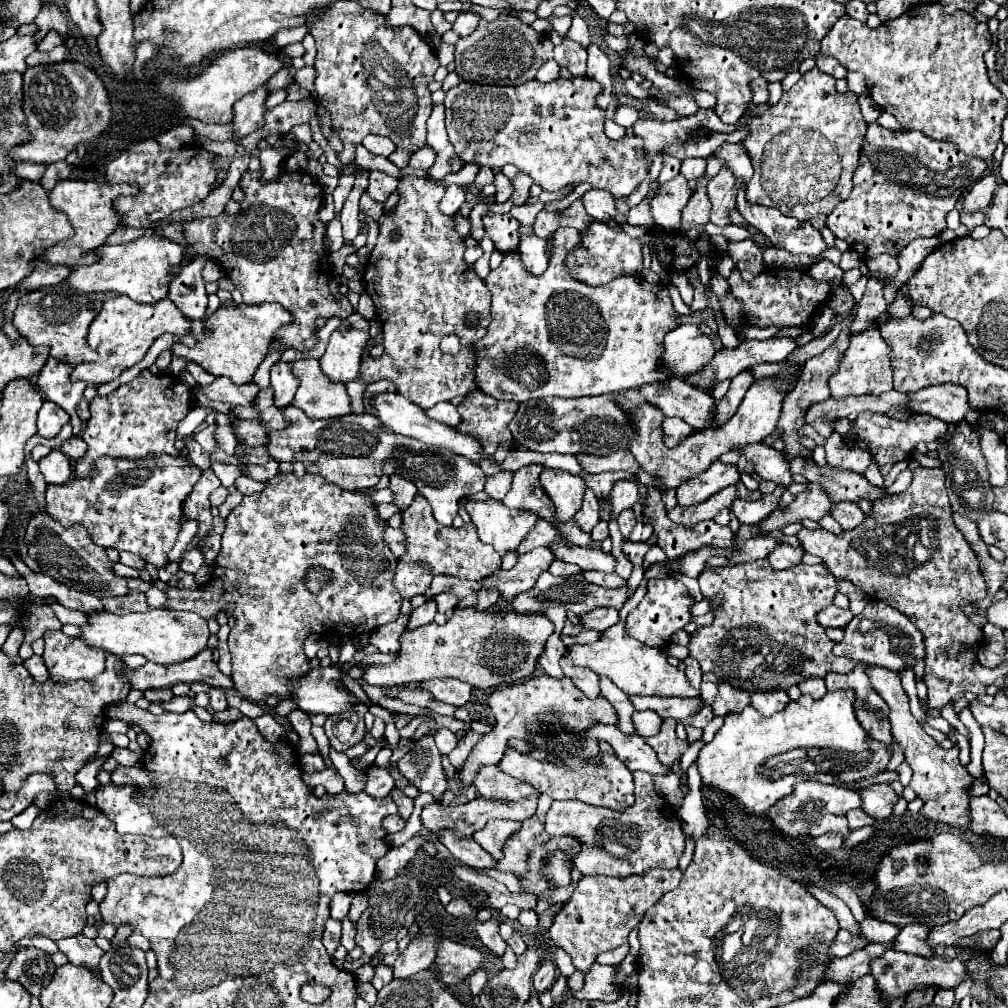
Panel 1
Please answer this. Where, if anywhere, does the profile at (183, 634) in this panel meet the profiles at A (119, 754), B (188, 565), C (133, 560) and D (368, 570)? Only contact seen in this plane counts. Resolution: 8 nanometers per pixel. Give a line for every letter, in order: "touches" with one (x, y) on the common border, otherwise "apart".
A: apart
B: apart
C: apart
D: touches (186, 611)

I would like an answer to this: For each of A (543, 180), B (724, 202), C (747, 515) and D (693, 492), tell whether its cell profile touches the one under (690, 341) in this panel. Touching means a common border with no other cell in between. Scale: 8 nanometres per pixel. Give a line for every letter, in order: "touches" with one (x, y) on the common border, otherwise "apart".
A: apart
B: apart
C: apart
D: apart

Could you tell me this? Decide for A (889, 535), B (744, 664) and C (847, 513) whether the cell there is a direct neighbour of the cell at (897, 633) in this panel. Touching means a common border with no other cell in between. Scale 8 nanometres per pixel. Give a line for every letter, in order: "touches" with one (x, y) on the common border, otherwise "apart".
A: touches (907, 618)
B: touches (841, 656)
C: apart

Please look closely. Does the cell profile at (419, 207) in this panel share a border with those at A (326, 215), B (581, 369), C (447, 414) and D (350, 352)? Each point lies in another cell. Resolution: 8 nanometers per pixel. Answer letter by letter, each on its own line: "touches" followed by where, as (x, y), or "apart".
A: apart
B: touches (483, 335)
C: touches (437, 403)
D: touches (359, 367)

